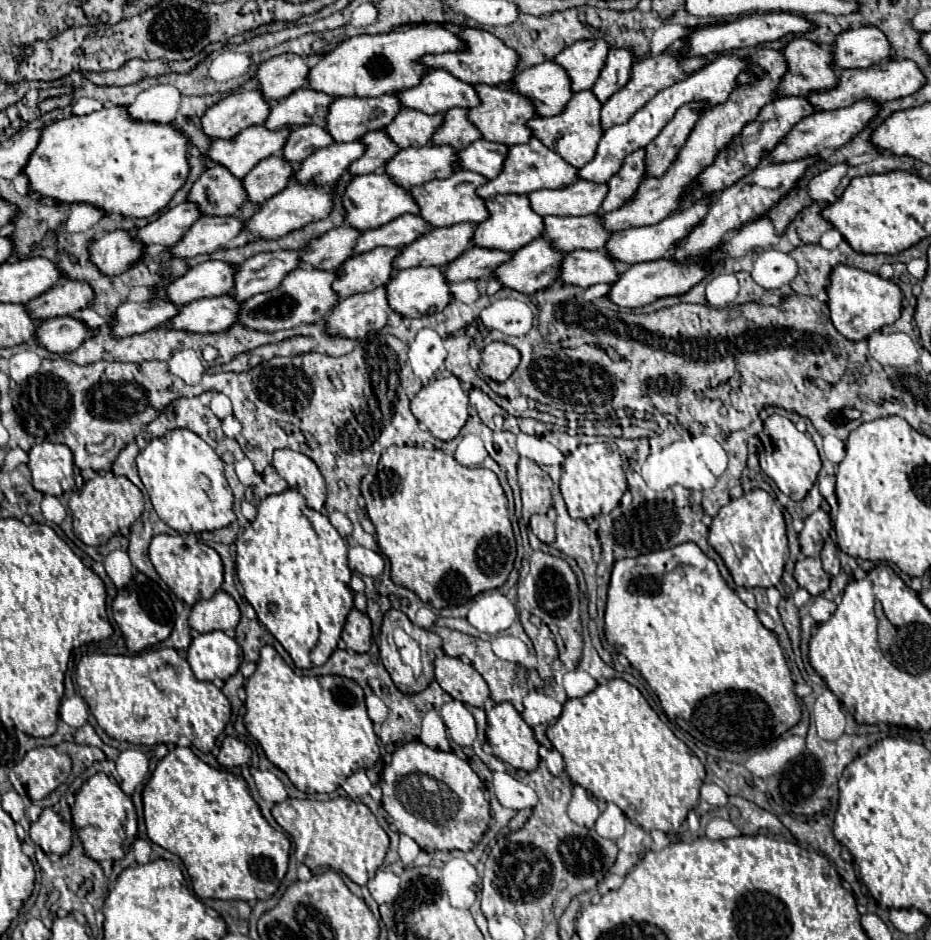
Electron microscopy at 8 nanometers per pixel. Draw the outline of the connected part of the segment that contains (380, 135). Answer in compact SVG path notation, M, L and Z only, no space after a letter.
M367 132L359 138L361 144L365 144L365 154L349 164L347 172L351 174L369 174L369 172L381 172L385 162L393 158L393 154L399 152L395 142L385 132Z

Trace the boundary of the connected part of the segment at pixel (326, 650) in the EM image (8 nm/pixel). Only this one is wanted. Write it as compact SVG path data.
M287 488L281 494L271 494L257 506L257 518L251 528L237 538L237 578L243 586L247 602L255 608L257 620L281 642L297 668L323 666L337 648L345 618L353 608L353 590L349 586L351 570L347 566L347 540L333 528L327 516L305 504L305 498Z

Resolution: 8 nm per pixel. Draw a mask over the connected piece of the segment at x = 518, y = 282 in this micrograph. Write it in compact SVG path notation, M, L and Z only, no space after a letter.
M537 238L515 250L509 260L501 262L493 270L493 274L505 288L533 294L557 280L559 264L561 252L553 250L549 240Z

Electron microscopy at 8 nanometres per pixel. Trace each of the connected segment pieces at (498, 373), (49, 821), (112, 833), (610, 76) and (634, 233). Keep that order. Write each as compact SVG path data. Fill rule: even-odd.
M491 342L481 352L479 372L495 382L505 382L519 362L519 350L505 342Z
M45 808L39 820L31 824L29 836L45 854L63 856L71 850L71 828L51 808Z
M103 772L91 776L77 792L71 814L73 814L73 826L77 830L77 836L83 842L85 854L89 858L97 862L125 858L125 854L129 852L137 836L137 814L131 798L119 788L117 782L113 782Z
M609 50L605 66L591 88L591 92L597 96L599 102L607 102L613 92L625 86L631 74L631 62L633 54L629 50Z
M701 198L689 206L685 206L685 210L681 212L673 212L669 214L669 218L661 220L659 224L653 226L643 226L643 228L629 228L629 230L621 230L621 232L613 232L607 240L607 254L609 258L613 258L615 262L625 262L625 264L637 264L637 262L651 262L651 260L659 260L665 258L667 252L673 248L673 242L679 242L697 222L701 222L701 218L707 214L709 210L709 202L711 198Z

